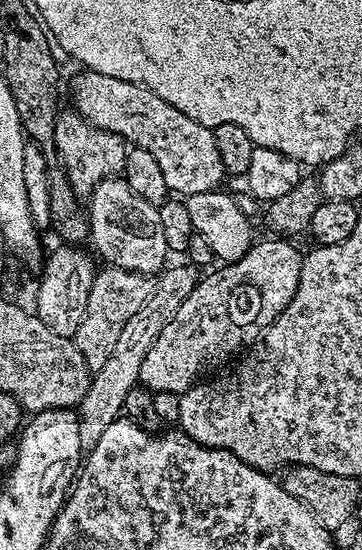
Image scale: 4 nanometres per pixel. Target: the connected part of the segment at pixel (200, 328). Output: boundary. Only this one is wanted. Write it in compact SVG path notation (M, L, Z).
M268 238L272 239L253 242L242 258L223 264L221 271L209 270L196 284L194 293L182 301L178 313L158 333L158 341L150 345L146 361L142 361L140 383L149 391L183 395L201 377L223 368L231 355L239 356L251 347L278 313L290 305L290 297L298 289L304 255L287 238Z

